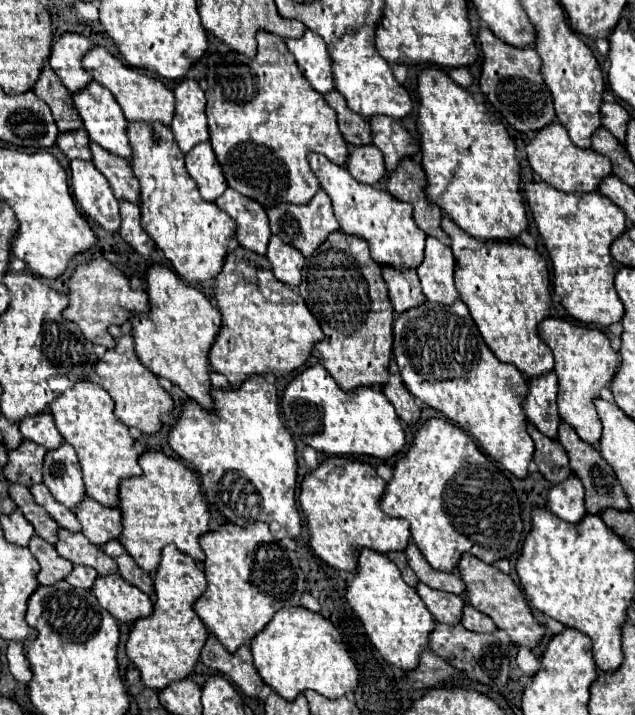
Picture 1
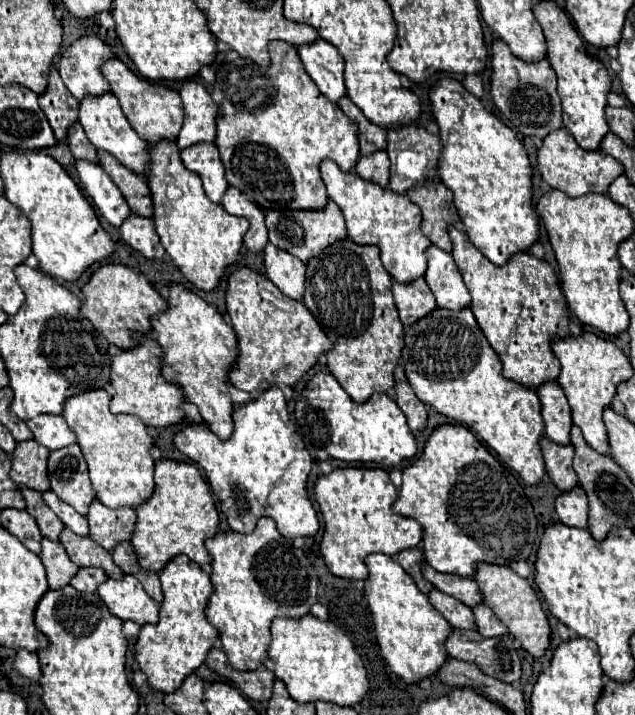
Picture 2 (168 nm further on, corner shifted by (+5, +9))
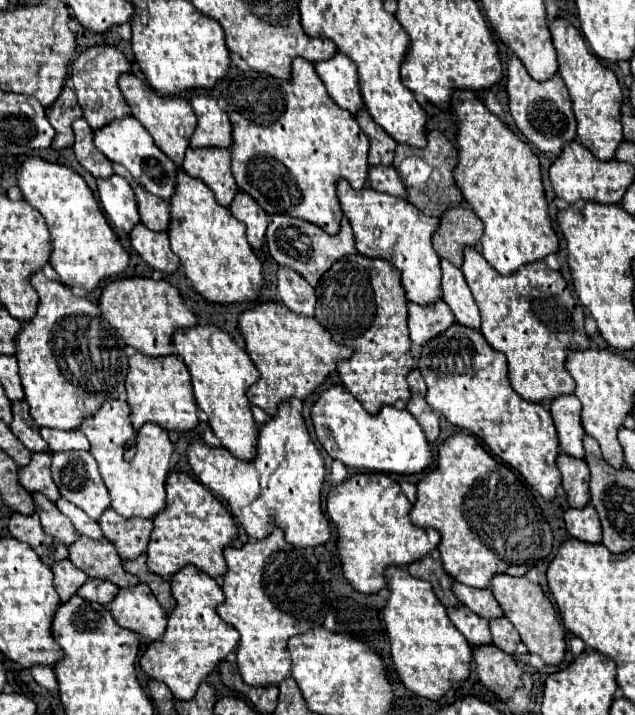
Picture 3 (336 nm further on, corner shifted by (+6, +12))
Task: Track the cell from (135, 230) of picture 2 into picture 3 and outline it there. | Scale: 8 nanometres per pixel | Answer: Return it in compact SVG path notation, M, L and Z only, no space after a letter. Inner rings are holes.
M138 224L134 232L130 232L130 242L150 268L164 274L174 274L180 268L180 260L170 250L170 238L166 232L152 232L144 224Z

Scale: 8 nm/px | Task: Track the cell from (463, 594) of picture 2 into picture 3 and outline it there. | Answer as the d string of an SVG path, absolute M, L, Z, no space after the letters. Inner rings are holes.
M454 582L454 594L458 596L458 600L464 606L468 606L472 612L476 612L478 616L482 616L486 620L504 616L500 604L496 602L496 598L492 596L490 590L478 590L478 588L470 588L466 584Z

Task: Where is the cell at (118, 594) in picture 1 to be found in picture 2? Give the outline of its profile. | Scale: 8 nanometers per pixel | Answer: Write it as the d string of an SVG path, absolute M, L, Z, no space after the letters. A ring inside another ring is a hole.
M133 575L123 579L107 579L97 587L97 595L105 601L109 611L119 619L131 619L139 625L157 623L157 603L145 593L143 585Z

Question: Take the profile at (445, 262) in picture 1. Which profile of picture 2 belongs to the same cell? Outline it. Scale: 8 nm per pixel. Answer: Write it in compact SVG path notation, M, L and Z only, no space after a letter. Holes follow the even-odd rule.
M435 245L427 247L425 281L439 307L449 307L455 311L469 307L471 295L461 279L461 273L457 271L453 257Z

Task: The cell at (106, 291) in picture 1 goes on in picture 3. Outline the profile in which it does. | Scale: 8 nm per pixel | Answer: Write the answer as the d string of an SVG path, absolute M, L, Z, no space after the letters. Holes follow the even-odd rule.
M120 278L106 284L100 298L102 316L118 330L128 346L142 354L166 356L172 352L172 336L178 328L198 326L198 318L186 308L180 292L164 282L152 278Z

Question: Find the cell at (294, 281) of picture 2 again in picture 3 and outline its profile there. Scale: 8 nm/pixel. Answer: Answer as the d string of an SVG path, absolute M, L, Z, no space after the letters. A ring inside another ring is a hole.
M290 268L278 270L278 294L280 294L282 304L290 308L292 312L302 314L302 316L314 316L316 292L294 270Z

